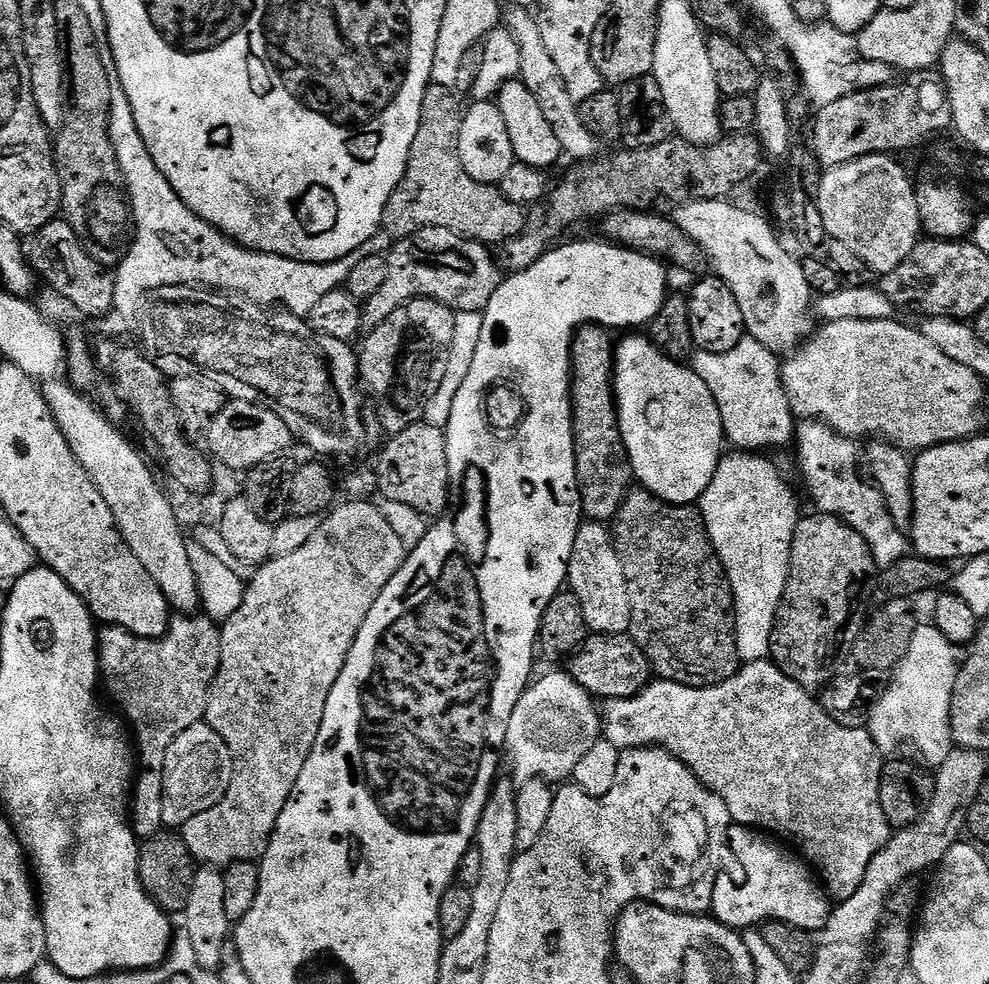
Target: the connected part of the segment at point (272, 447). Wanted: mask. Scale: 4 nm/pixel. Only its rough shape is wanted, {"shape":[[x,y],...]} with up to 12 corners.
{"shape":[[229,399],[207,451],[240,474],[294,444],[269,408]]}

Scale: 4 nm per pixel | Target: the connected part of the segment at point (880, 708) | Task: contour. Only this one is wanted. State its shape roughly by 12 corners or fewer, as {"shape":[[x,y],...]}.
{"shape":[[917,623],[867,729],[881,753],[954,751],[957,649]]}

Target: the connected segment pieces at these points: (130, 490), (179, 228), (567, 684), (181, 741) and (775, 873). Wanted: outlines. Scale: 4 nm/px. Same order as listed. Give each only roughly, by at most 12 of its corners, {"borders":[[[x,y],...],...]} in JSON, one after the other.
{"borders":[[[67,379],[42,391],[169,609],[200,608],[186,532],[139,450]],[[108,69],[110,142],[134,235],[114,269],[115,311],[190,284],[311,317],[381,230],[311,264],[251,252],[198,218],[154,166]],[[567,671],[533,679],[503,751],[517,781],[564,782],[602,712]],[[182,730],[162,770],[162,822],[180,830],[230,790],[230,746]],[[733,823],[711,915],[819,933],[830,897],[771,835]]]}

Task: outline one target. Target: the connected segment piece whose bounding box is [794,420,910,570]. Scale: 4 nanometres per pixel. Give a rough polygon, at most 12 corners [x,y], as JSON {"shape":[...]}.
{"shape":[[815,420],[794,447],[815,511],[842,518],[877,569],[910,540],[847,436]]}

